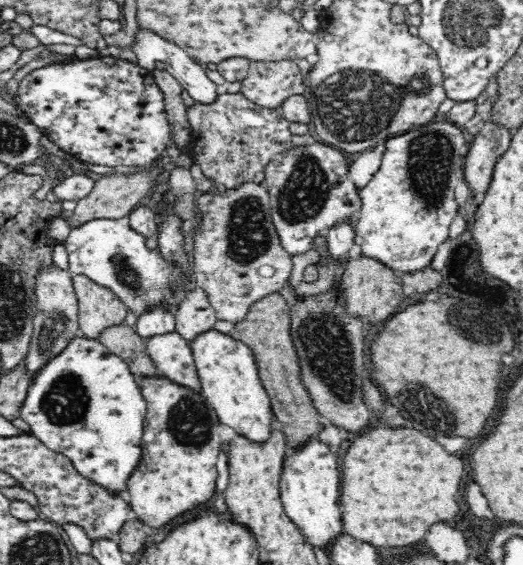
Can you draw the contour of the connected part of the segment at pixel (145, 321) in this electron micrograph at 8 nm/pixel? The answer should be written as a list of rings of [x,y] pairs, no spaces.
[[[151,308],[138,316],[136,332],[145,340],[176,331],[175,316],[171,308]]]

